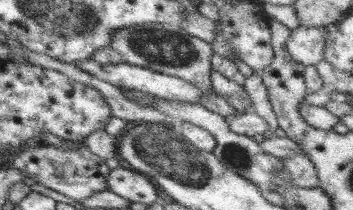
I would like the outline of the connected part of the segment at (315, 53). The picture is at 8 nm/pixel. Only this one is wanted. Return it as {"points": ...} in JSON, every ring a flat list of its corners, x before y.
{"points":[[329,26,297,27,291,31,285,44,289,56,295,62,307,67,315,66,323,60,323,47,325,47,325,33]]}

